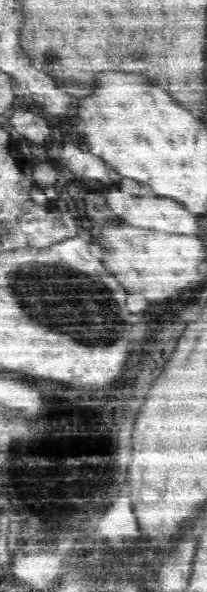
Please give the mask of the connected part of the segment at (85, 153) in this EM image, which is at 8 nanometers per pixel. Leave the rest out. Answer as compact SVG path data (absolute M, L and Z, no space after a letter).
M65 142L62 152L54 157L54 161L60 161L76 175L81 177L87 176L94 178L98 182L108 180L111 182L114 176L110 176L112 172L108 170L110 166L103 158L100 158L96 153L89 148L78 146L76 142Z

